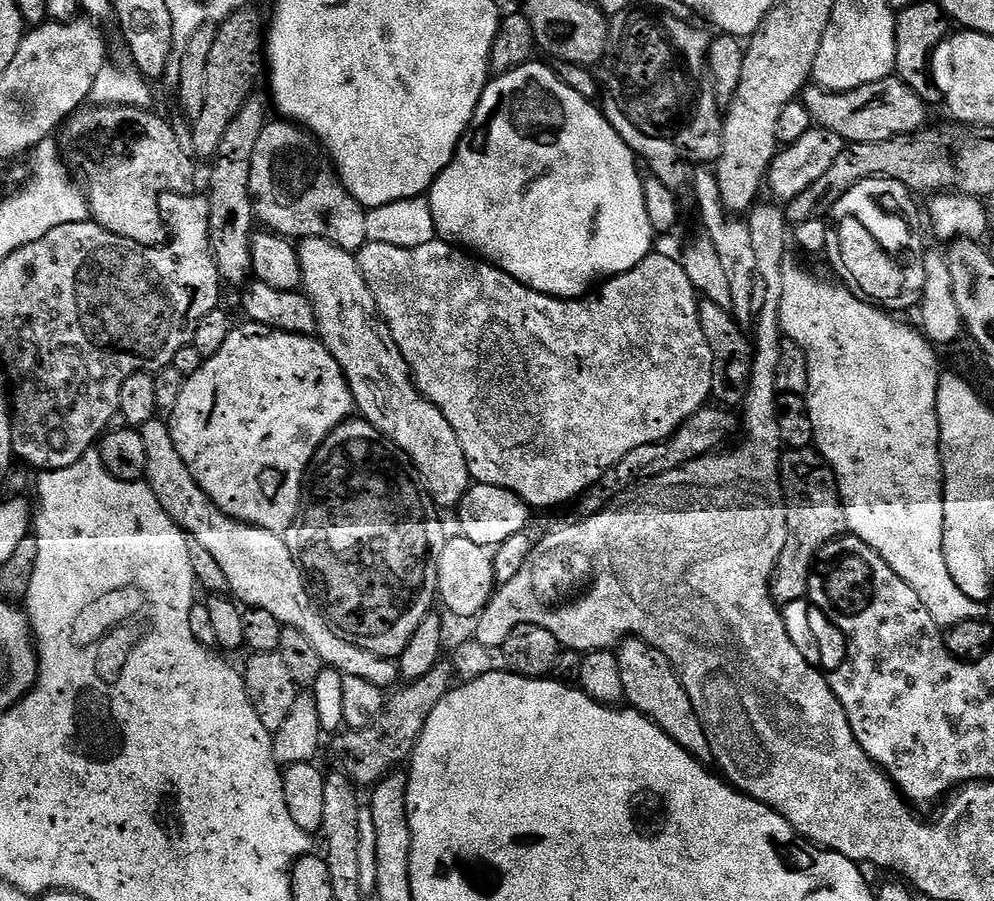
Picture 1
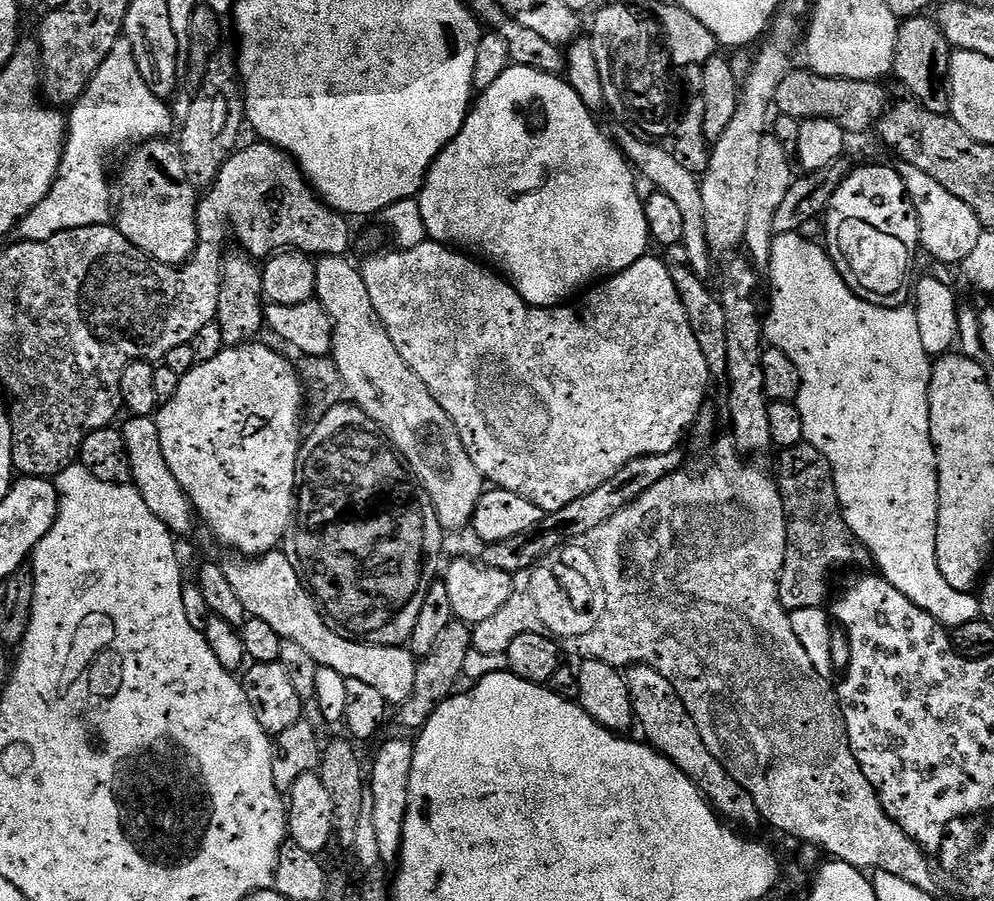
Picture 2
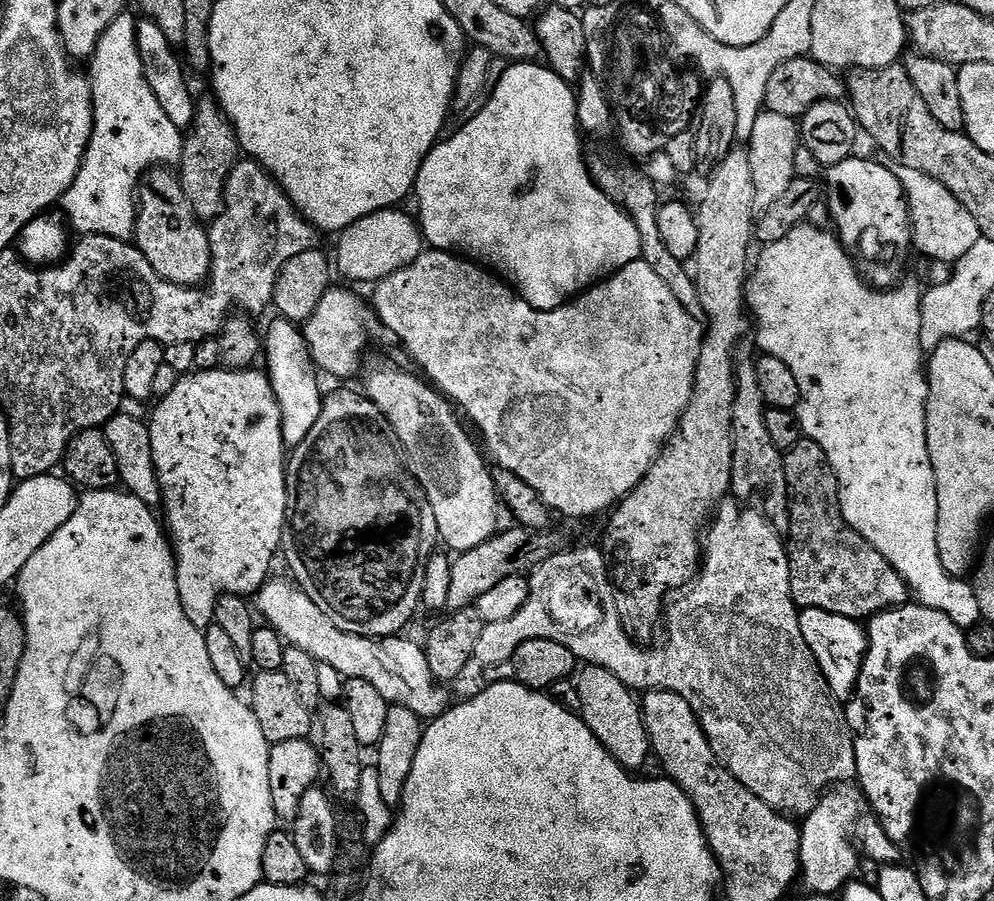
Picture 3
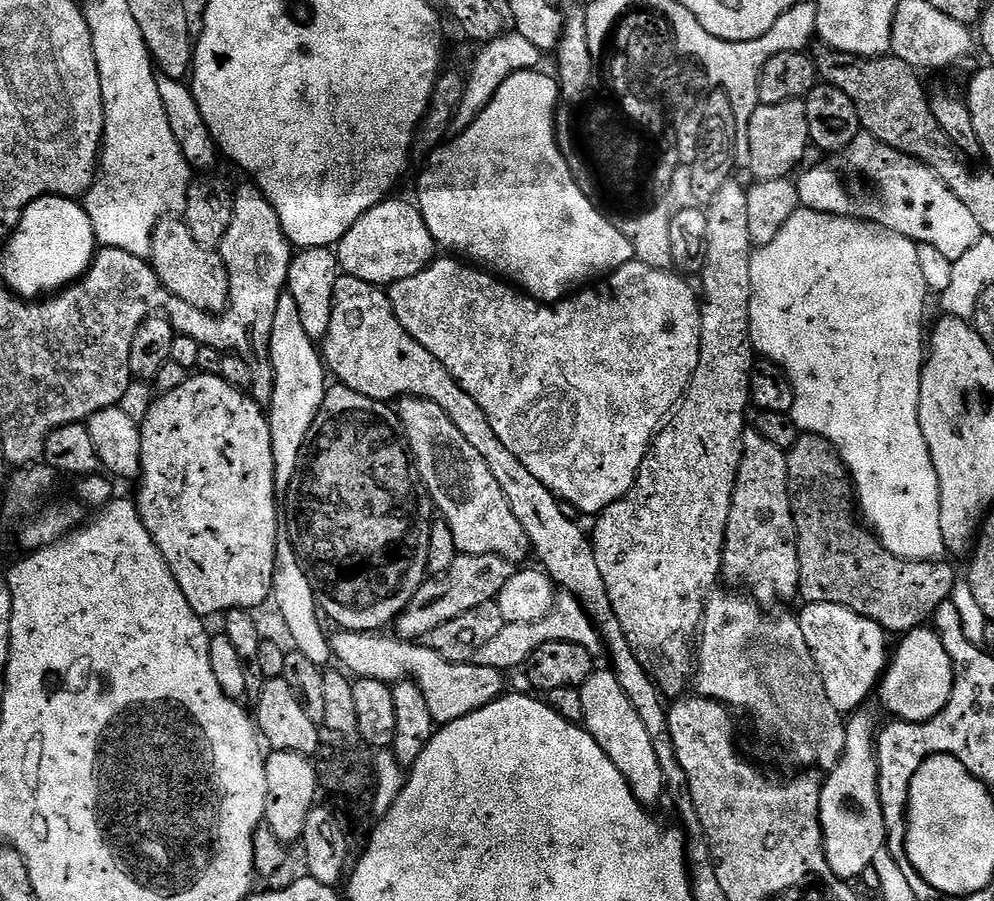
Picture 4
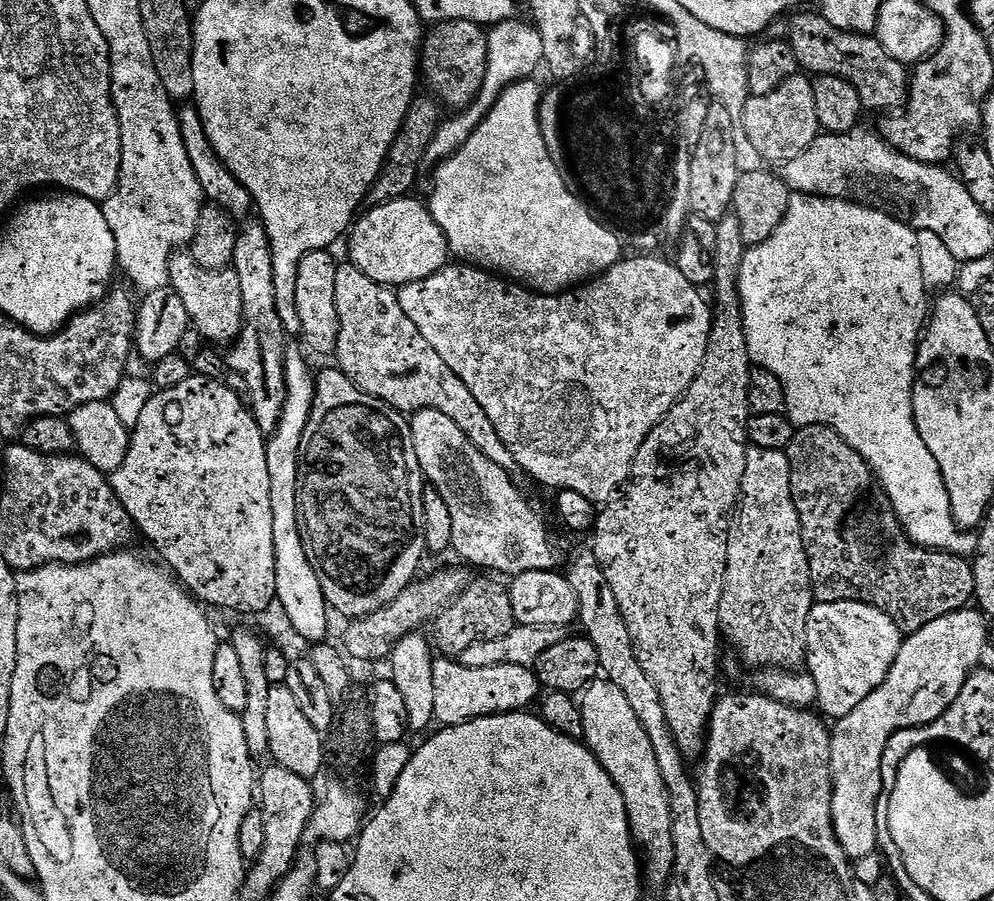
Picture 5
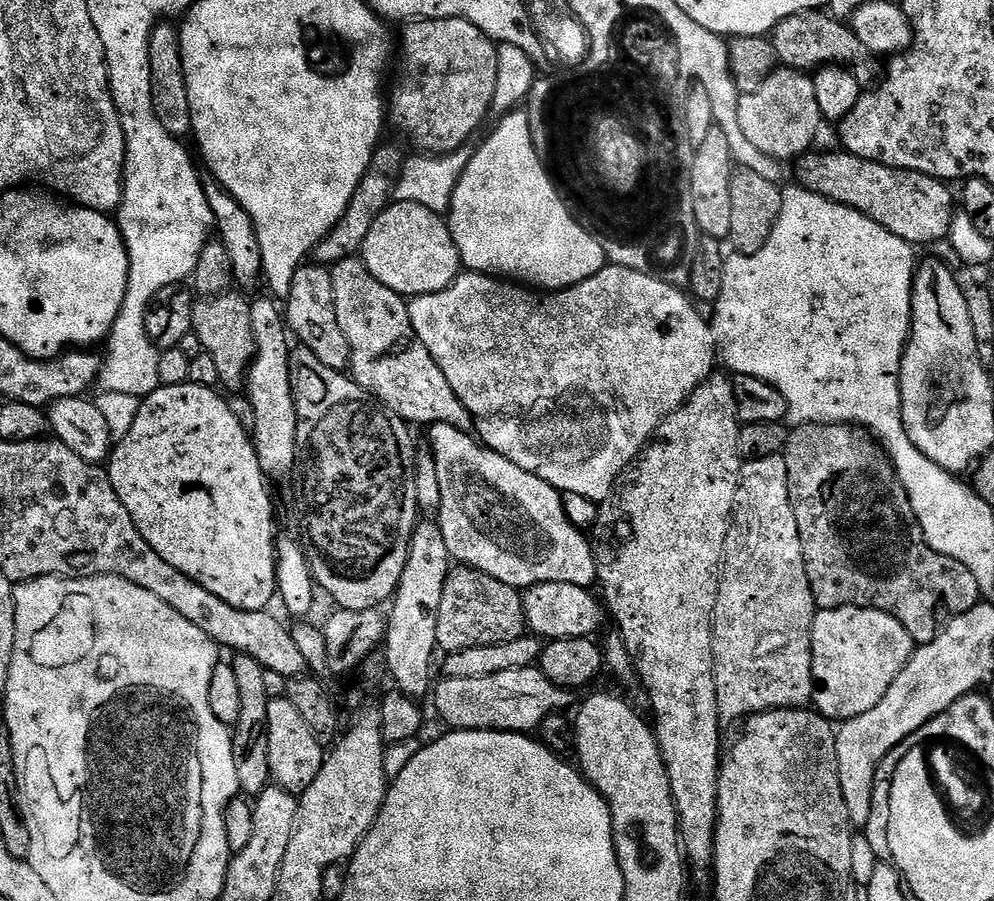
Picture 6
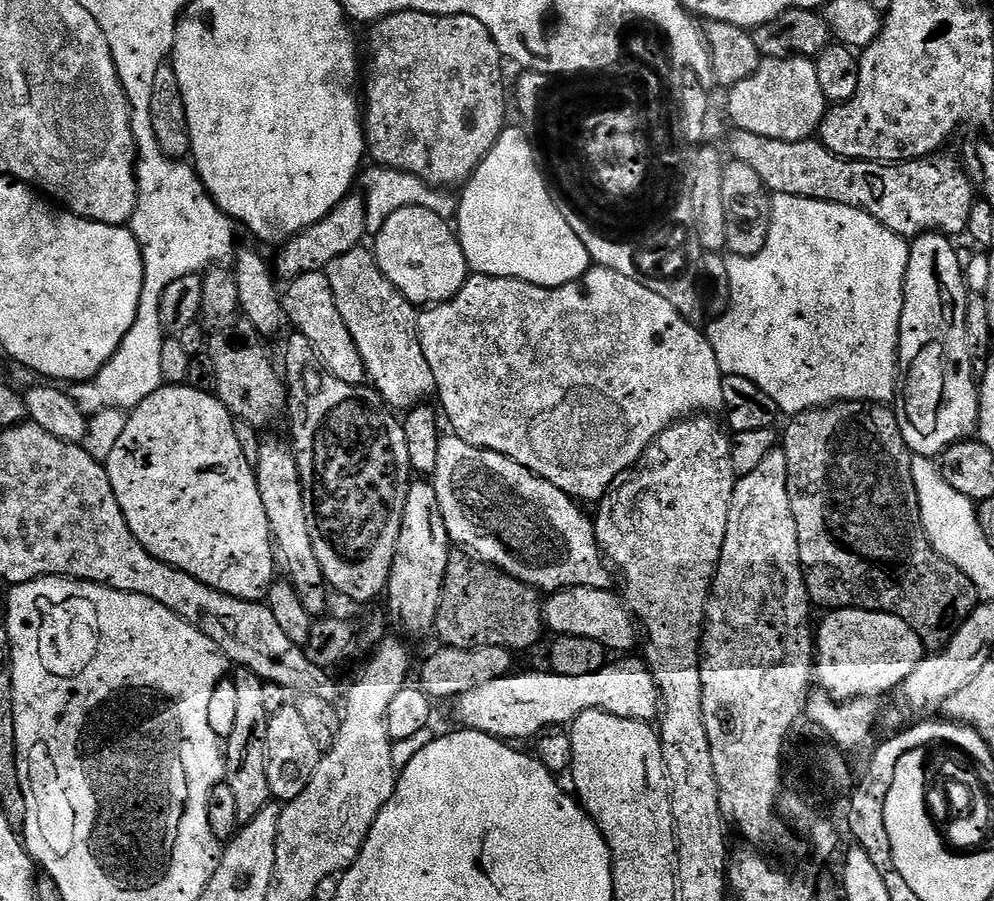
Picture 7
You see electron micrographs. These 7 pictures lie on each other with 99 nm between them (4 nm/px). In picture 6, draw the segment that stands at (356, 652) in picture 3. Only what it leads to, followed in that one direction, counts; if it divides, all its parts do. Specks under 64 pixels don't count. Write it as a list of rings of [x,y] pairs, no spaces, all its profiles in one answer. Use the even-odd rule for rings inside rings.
[[[536,666],[523,668],[522,670],[502,670],[502,674],[486,674],[486,678],[450,678],[449,676],[444,676],[441,681],[441,684],[437,688],[435,685],[434,688],[434,696],[436,692],[436,712],[448,723],[447,727],[449,729],[462,732],[522,732],[532,734],[539,729],[542,718],[546,718],[555,712],[563,713],[565,711],[564,707],[571,702],[573,696],[569,689],[554,686],[554,682],[550,682],[550,678],[546,678],[546,674],[542,674],[539,667]]]

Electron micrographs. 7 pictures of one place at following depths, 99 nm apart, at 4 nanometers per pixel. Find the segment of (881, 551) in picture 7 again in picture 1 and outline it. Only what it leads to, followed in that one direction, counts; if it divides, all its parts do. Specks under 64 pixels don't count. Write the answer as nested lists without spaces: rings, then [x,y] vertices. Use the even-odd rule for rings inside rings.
[[[815,447],[789,448],[781,455],[780,485],[786,506],[786,546],[782,546],[782,554],[778,554],[770,590],[772,599],[783,606],[807,597],[808,575],[812,573],[816,556],[822,546],[848,532],[848,523],[844,501],[836,486],[836,472]]]

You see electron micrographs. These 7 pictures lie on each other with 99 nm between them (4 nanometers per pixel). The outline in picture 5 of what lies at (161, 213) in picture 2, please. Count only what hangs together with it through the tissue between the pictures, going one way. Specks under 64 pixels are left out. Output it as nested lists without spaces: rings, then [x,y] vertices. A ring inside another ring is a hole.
[[[180,250],[170,262],[170,287],[182,298],[191,327],[195,328],[212,346],[231,346],[240,337],[244,325],[242,286],[234,269],[224,268],[220,272],[202,270],[194,262],[191,251]]]

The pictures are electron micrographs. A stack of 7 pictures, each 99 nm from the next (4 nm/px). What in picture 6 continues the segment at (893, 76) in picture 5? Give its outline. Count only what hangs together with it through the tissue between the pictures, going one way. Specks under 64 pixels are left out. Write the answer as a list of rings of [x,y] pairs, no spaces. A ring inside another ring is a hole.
[[[824,10],[790,14],[778,26],[772,29],[770,39],[776,59],[783,67],[797,70],[815,70],[825,66],[848,68],[858,78],[862,86],[868,86],[876,76],[877,57],[858,42],[851,27],[843,19]]]

